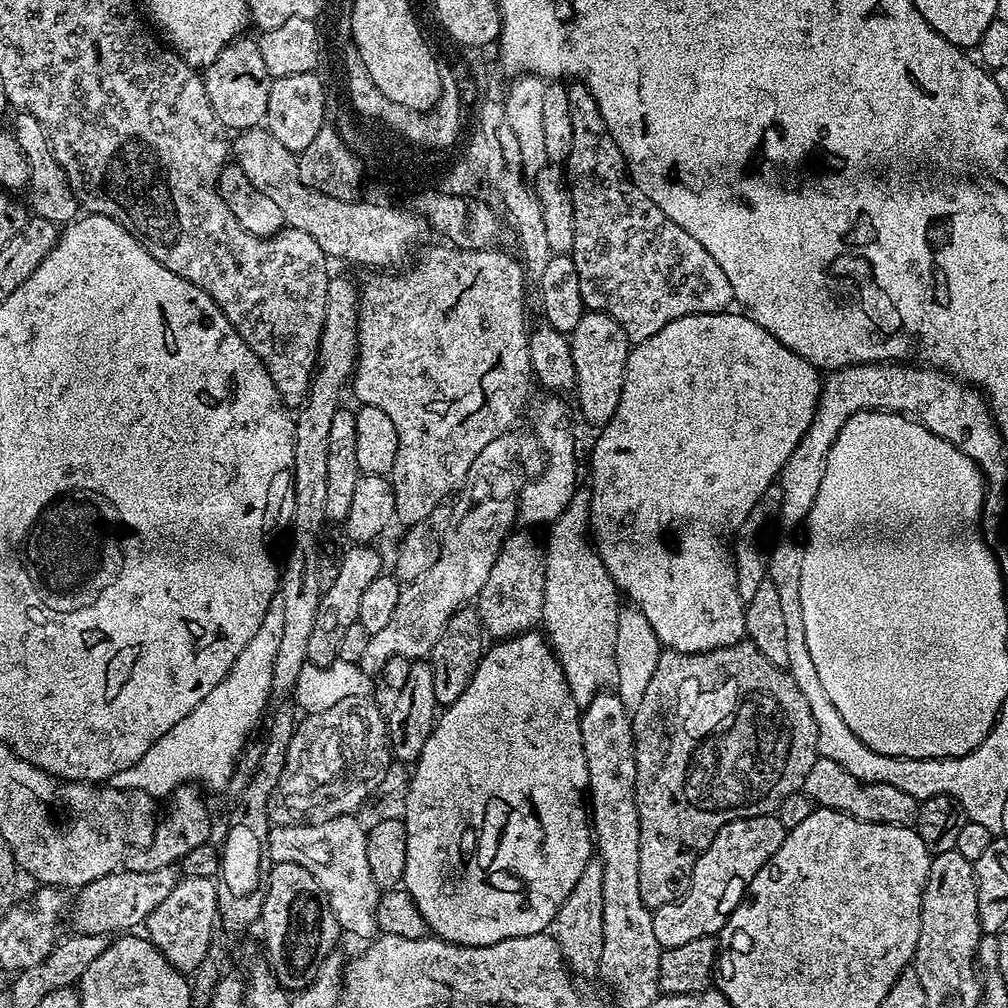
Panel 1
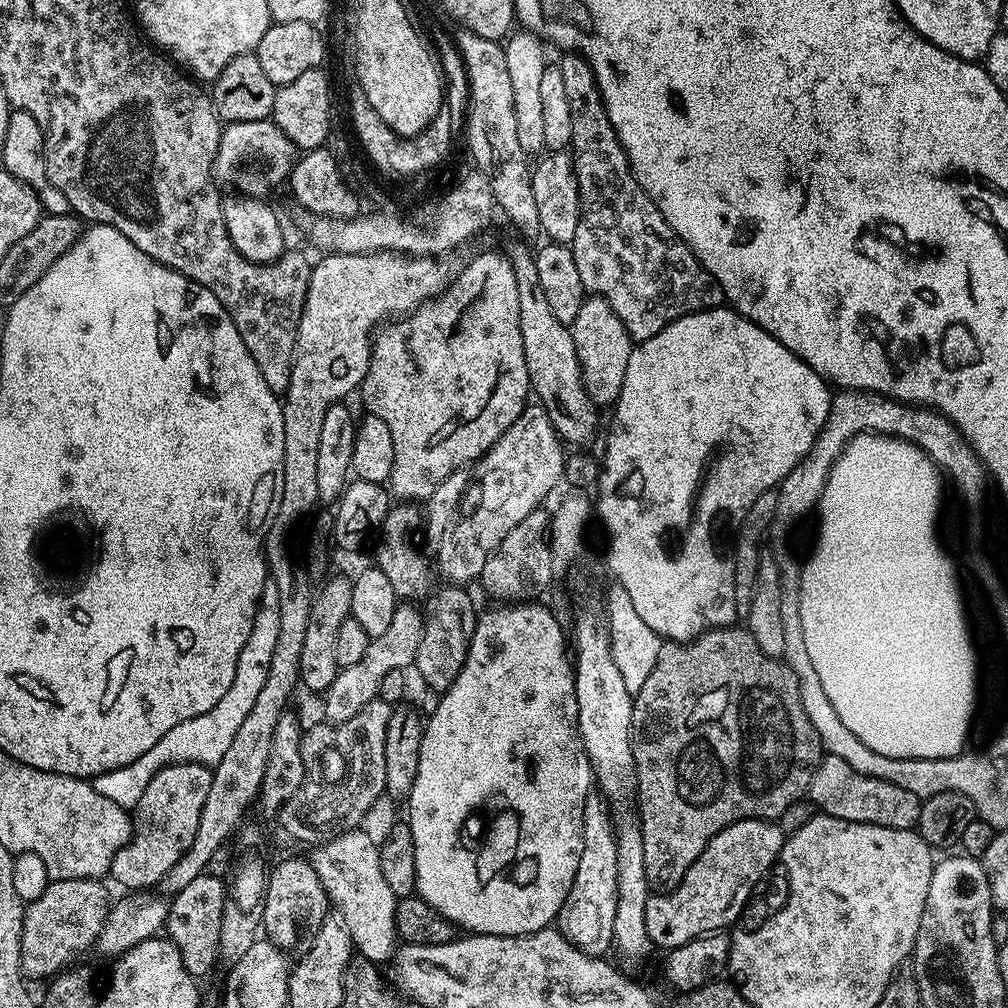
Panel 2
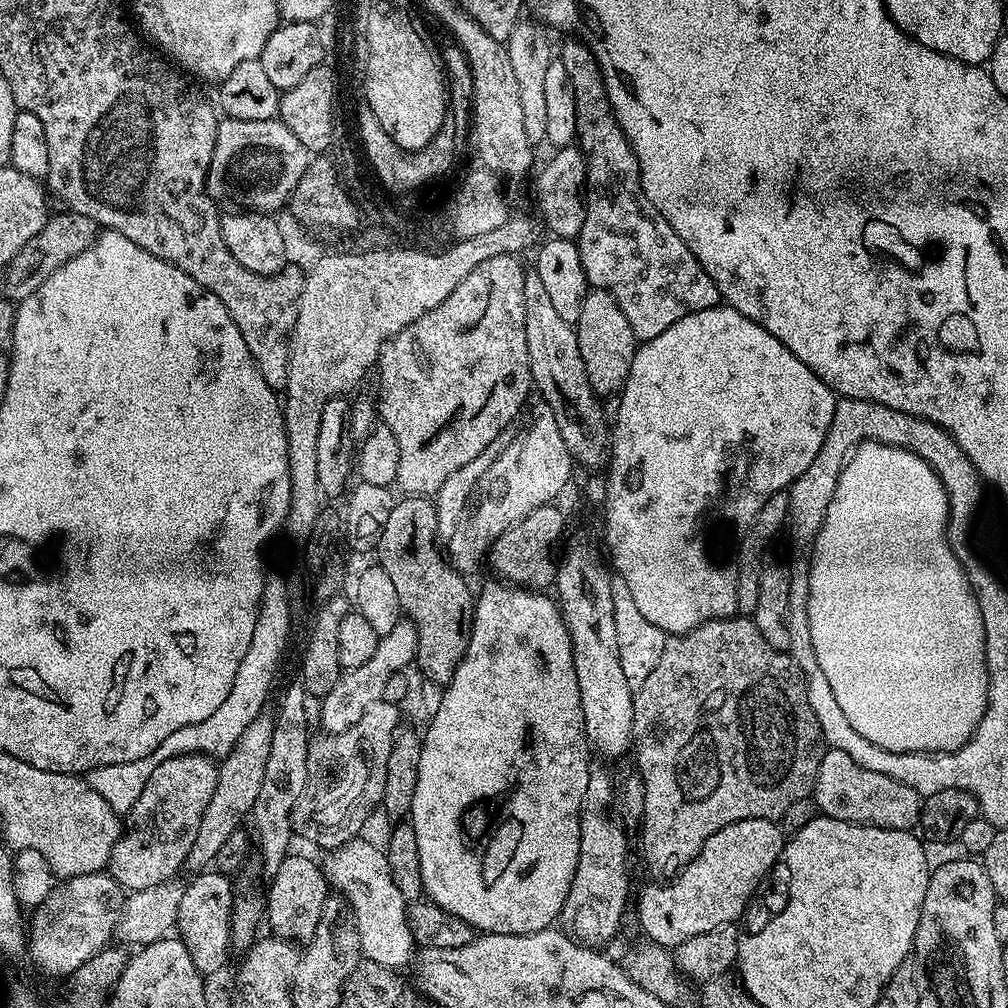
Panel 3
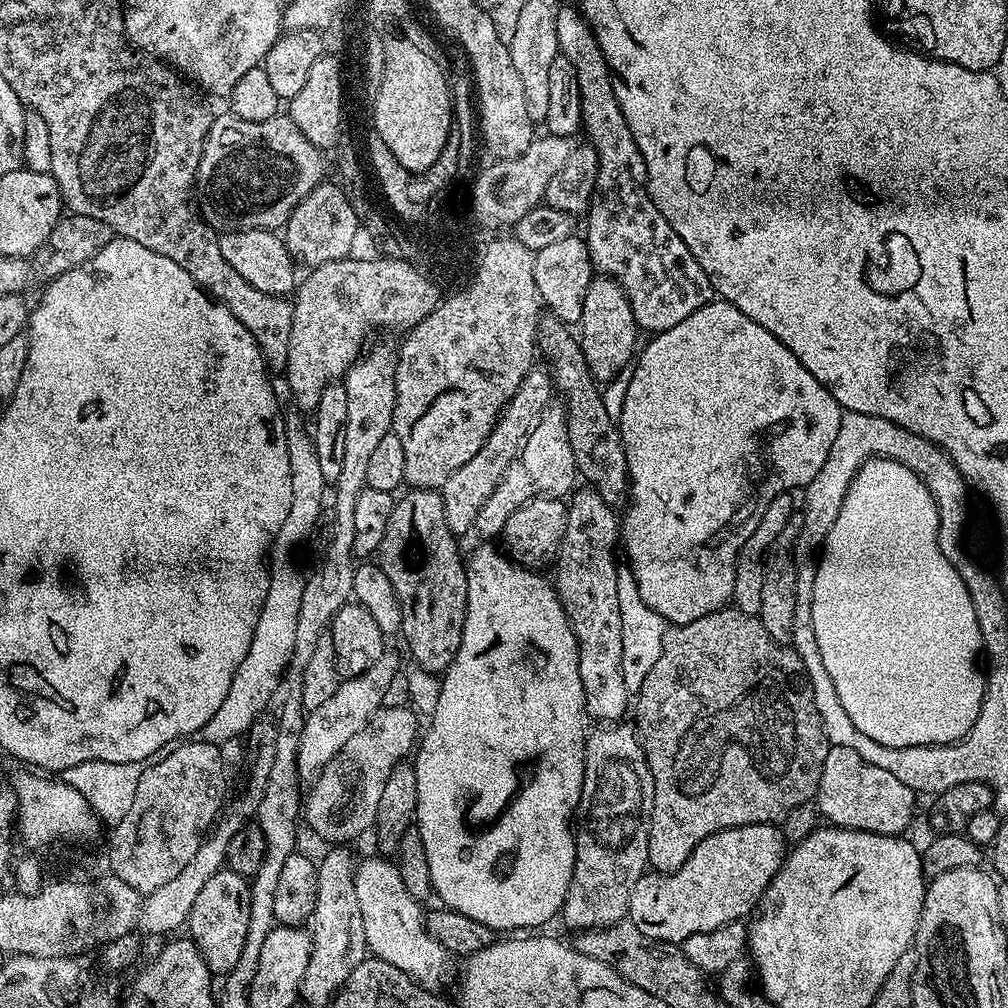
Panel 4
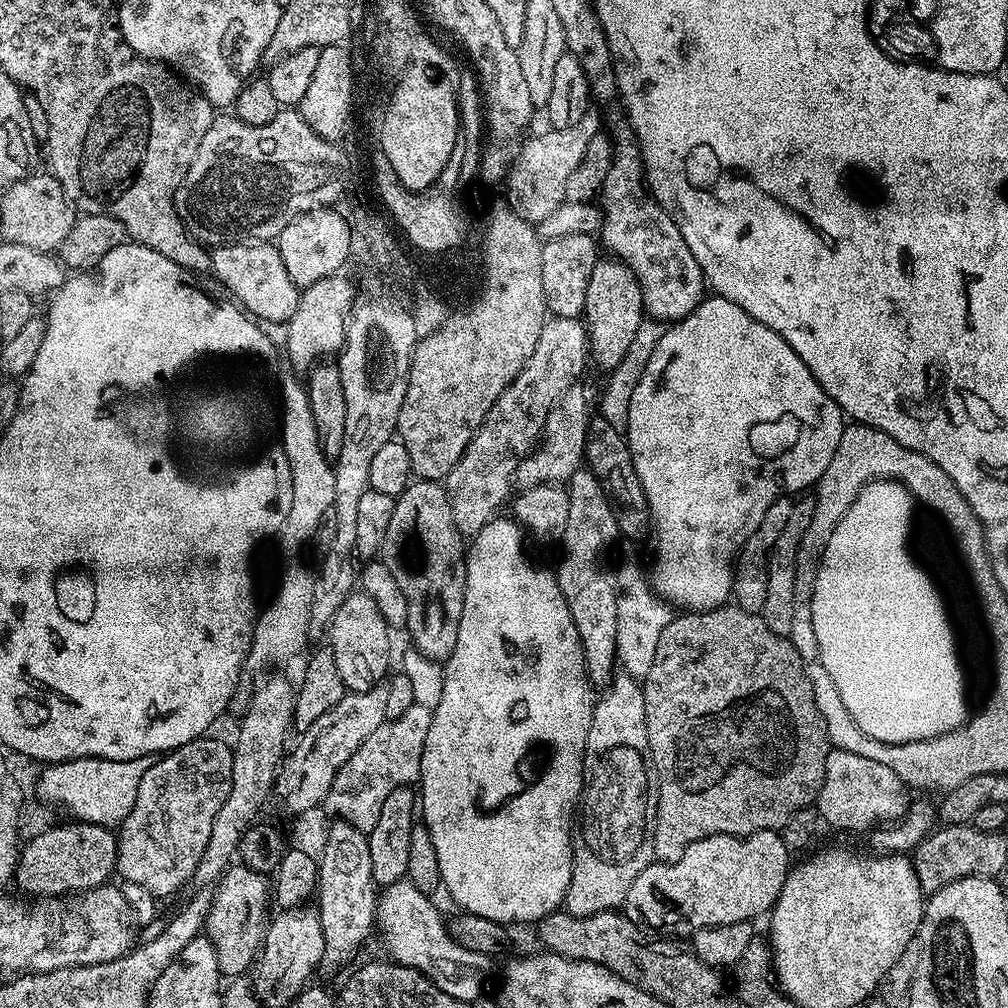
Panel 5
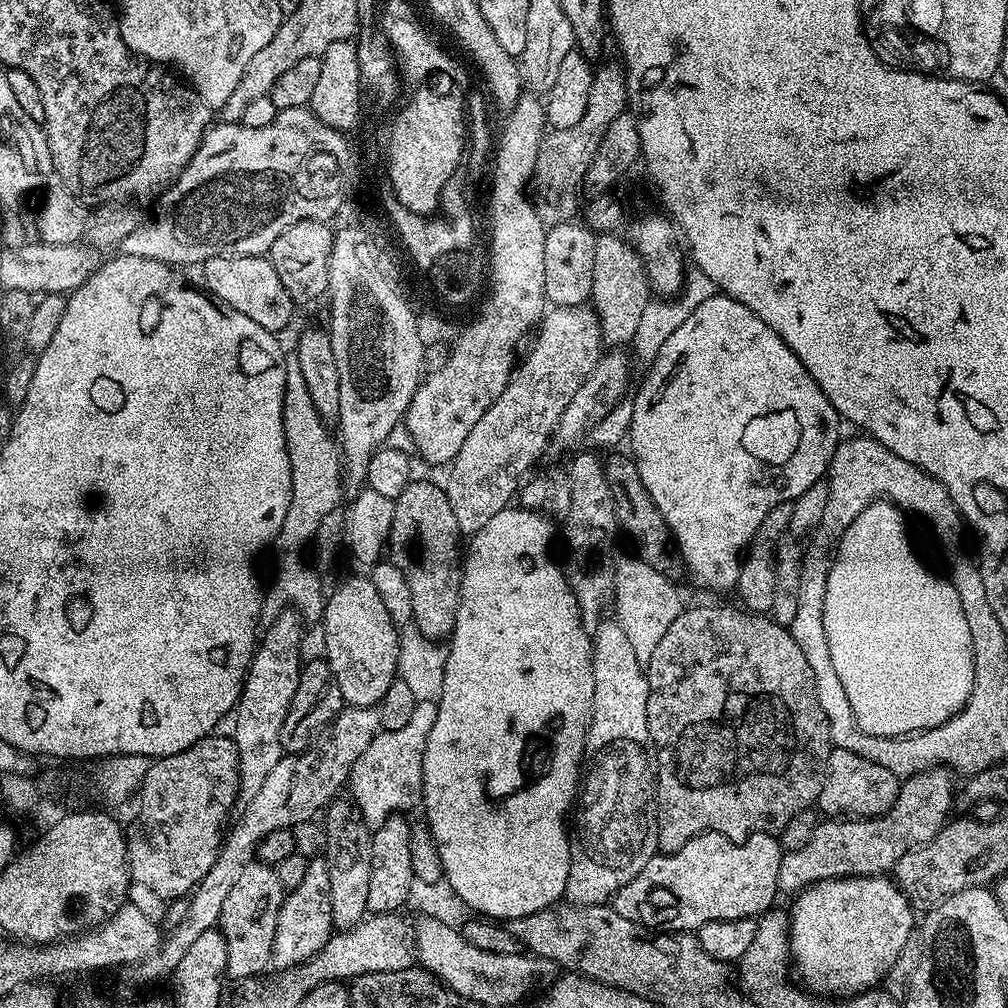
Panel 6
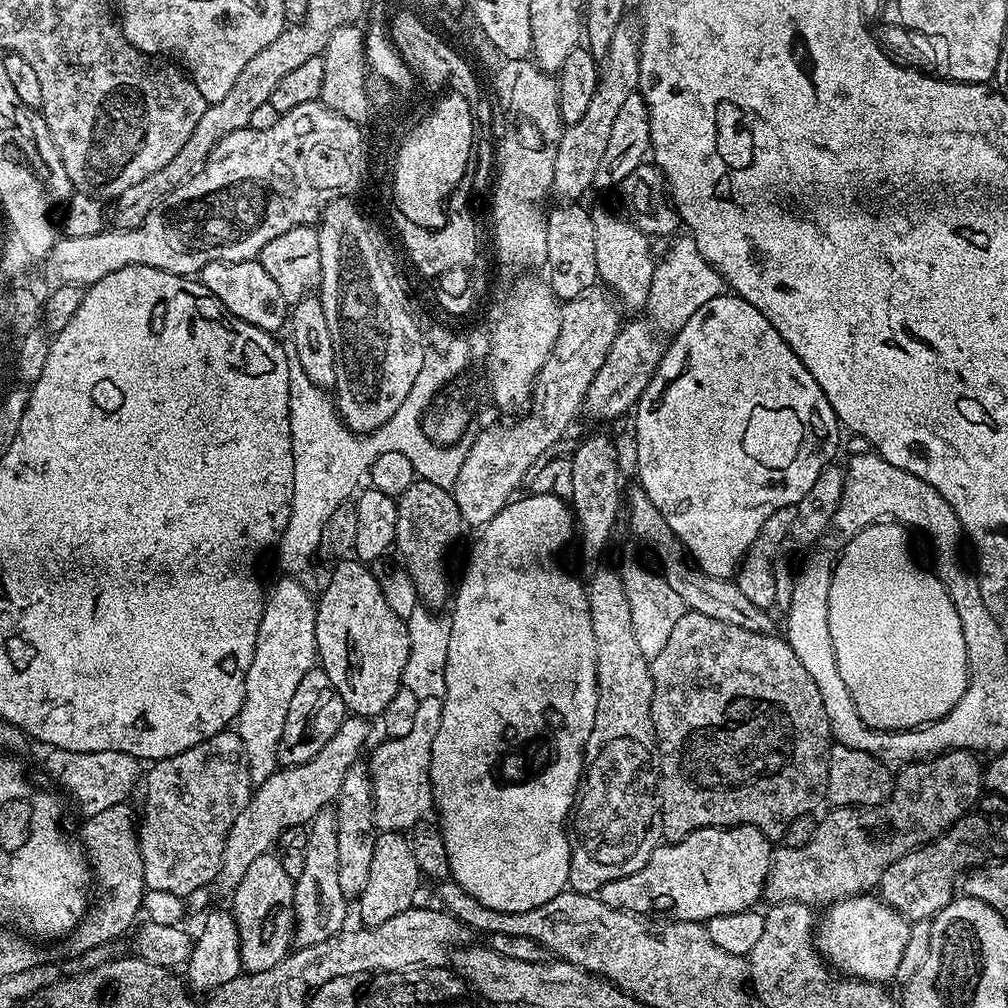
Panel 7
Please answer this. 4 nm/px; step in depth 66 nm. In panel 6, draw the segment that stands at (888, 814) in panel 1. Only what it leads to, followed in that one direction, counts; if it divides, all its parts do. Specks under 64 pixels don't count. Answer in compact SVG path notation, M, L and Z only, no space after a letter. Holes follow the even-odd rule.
M833 747L826 766L826 778L822 786L818 808L828 818L880 816L894 806L900 793L901 783L901 777L890 774L886 766L878 766L878 762L870 762L870 758L850 754L850 750Z

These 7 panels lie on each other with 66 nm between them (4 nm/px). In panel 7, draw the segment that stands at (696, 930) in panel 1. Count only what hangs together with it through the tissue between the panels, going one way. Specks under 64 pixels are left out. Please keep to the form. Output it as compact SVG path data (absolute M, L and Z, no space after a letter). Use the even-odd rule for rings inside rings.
M739 824L737 828L699 828L694 830L686 838L675 842L664 842L656 847L654 854L650 854L650 862L646 862L646 866L642 866L642 870L638 870L633 876L626 878L618 878L614 882L608 882L606 886L602 886L599 890L599 898L602 903L611 908L620 908L624 912L634 912L637 914L656 914L652 912L661 912L661 917L671 918L673 920L694 920L697 922L707 922L725 916L726 914L738 914L739 912L747 912L755 909L759 900L764 896L764 883L768 877L770 870L770 862L774 851L773 841L766 835L762 834L762 830L758 830L754 826L746 826Z

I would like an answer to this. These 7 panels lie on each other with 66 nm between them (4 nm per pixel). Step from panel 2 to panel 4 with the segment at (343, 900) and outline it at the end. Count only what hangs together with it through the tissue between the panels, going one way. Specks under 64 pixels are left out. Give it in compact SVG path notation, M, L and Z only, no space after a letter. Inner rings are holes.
M379 855L361 859L354 869L354 890L358 890L368 950L377 961L398 966L398 970L429 990L443 989L440 987L451 980L453 983L454 957L429 934L425 909L420 909L423 908L421 901L406 890L402 874L391 859Z

